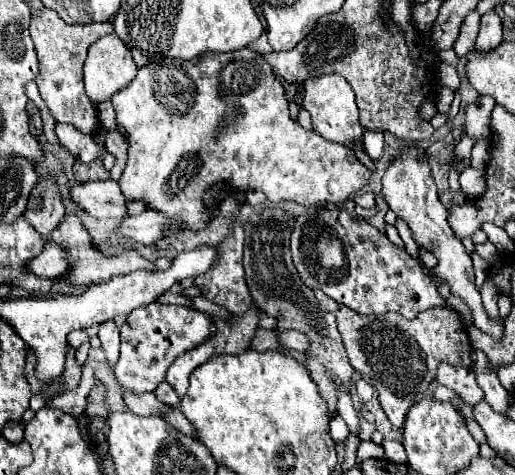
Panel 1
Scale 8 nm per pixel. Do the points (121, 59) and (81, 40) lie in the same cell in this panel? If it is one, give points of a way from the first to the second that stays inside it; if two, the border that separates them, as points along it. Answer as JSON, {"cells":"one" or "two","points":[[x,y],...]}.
{"cells":"two","points":[[96,105],[86,95],[84,89],[84,63],[89,48],[103,36],[115,32]]}

